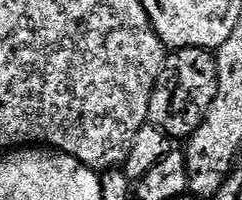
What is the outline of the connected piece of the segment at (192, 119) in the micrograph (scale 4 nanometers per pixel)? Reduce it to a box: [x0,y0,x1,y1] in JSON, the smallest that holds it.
[149,49,218,139]

